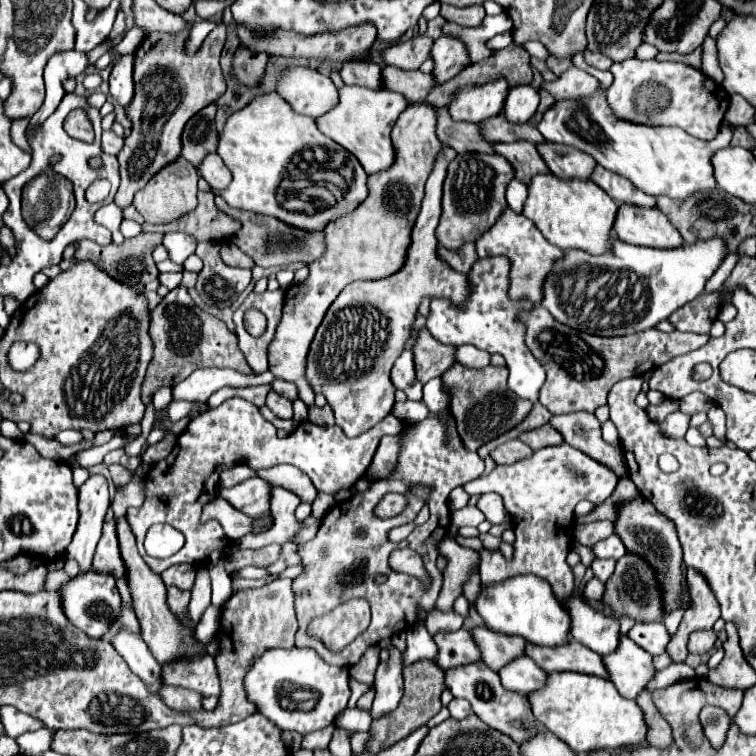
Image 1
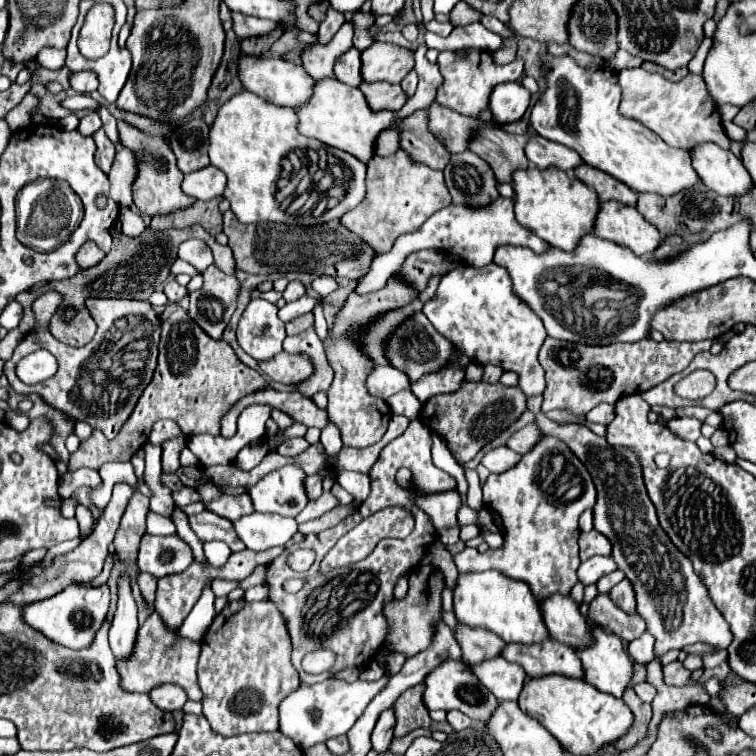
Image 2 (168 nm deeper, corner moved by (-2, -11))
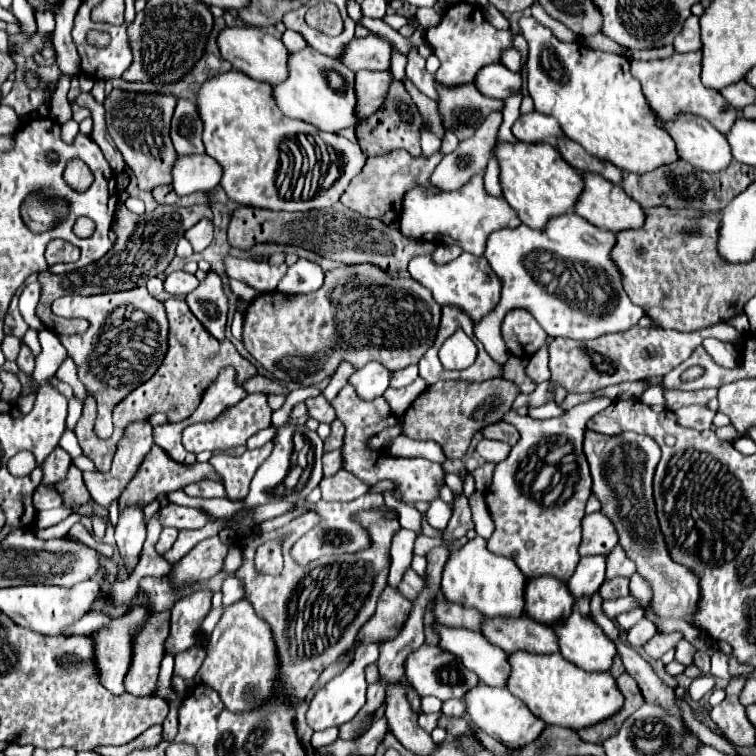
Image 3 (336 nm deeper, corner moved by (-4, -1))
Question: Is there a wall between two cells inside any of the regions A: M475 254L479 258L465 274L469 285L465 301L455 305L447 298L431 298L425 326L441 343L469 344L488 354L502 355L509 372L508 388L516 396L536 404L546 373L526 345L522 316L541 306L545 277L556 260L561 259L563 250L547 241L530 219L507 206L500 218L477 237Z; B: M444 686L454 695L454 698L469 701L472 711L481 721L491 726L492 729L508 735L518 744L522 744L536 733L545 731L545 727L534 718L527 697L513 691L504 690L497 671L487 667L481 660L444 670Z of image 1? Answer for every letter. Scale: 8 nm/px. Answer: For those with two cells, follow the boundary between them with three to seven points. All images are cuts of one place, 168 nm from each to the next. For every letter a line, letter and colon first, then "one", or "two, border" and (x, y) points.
A: two, border (479, 258), (504, 255), (510, 263), (508, 292), (515, 299), (527, 297), (537, 305)
B: one

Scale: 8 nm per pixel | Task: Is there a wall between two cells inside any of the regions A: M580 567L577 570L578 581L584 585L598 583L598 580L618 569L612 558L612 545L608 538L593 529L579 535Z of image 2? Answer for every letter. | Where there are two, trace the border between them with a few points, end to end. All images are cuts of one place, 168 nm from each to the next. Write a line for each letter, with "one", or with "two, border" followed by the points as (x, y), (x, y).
A: two, border (611, 555), (591, 555), (581, 562)

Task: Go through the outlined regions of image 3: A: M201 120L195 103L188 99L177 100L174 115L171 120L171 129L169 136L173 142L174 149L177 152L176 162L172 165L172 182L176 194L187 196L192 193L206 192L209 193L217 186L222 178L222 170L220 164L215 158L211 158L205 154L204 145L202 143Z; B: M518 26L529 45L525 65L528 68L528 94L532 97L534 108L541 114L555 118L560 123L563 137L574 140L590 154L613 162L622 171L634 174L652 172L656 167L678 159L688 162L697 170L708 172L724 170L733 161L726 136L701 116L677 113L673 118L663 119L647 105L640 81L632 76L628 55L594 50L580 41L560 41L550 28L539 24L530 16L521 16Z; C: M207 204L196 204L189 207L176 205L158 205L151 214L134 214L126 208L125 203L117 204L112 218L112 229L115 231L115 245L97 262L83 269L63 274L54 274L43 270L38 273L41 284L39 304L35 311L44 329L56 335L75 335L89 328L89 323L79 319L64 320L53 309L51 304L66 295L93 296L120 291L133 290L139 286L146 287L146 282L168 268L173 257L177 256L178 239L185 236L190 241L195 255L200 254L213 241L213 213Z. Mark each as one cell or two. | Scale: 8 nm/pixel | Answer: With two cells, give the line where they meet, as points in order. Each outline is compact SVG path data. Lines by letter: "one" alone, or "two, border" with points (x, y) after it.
A: two, border (204, 153), (190, 153), (177, 155)
B: two, border (650, 108), (648, 113), (654, 123), (670, 136), (679, 158)
C: two, border (211, 220), (203, 218), (194, 223), (184, 233), (185, 235)

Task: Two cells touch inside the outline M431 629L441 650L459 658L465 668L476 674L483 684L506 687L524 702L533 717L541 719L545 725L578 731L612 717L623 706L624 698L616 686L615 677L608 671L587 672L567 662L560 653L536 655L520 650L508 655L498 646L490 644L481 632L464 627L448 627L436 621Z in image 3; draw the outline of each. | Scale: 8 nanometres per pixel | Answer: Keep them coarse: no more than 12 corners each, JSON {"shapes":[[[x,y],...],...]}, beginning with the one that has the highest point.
{"shapes":[[[433,623],[437,645],[479,681],[505,687],[508,654],[481,632]],[[560,653],[508,655],[506,689],[545,725],[578,731],[624,698],[610,672]]]}

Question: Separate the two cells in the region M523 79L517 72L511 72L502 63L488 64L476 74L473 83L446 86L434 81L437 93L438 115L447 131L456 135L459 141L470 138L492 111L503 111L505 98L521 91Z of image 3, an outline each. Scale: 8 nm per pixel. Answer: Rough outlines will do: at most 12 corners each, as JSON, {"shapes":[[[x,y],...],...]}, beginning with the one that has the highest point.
{"shapes":[[[502,63],[488,64],[473,83],[500,101],[521,91],[523,79]],[[434,81],[438,115],[459,141],[504,101],[474,83]]]}

